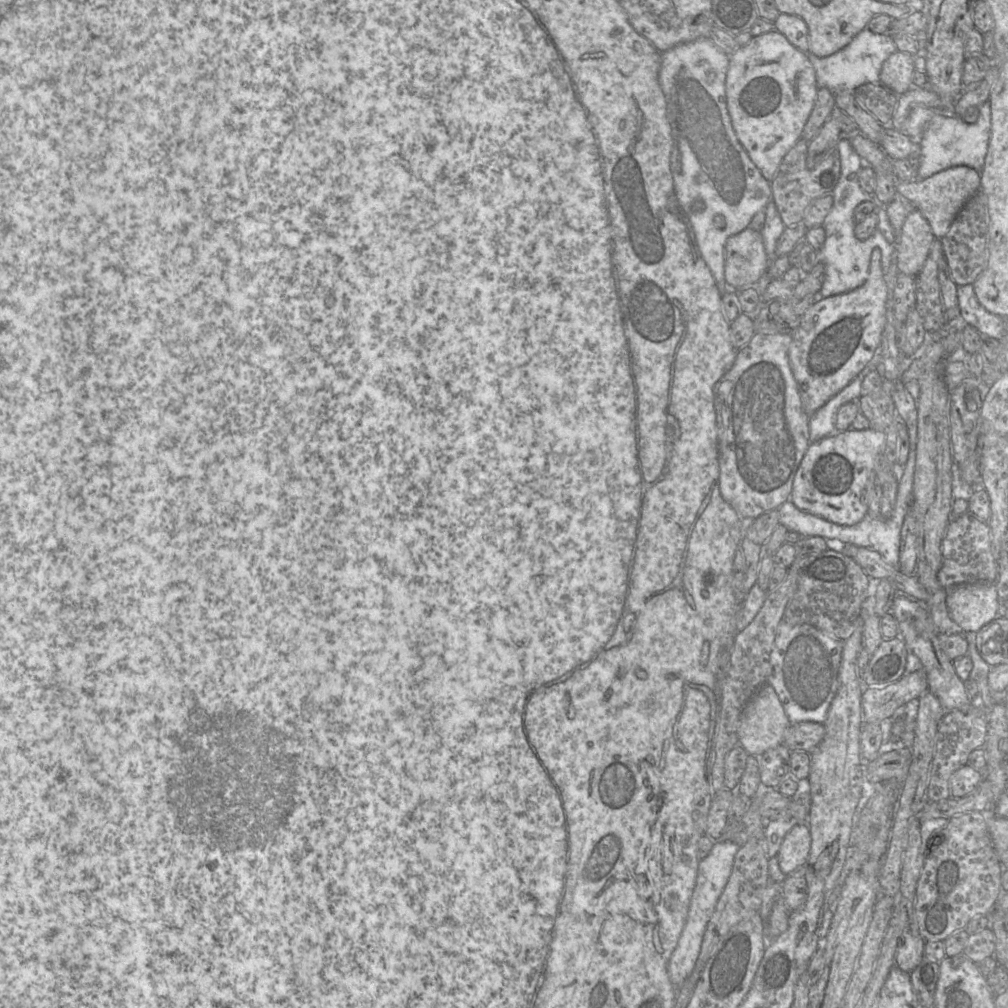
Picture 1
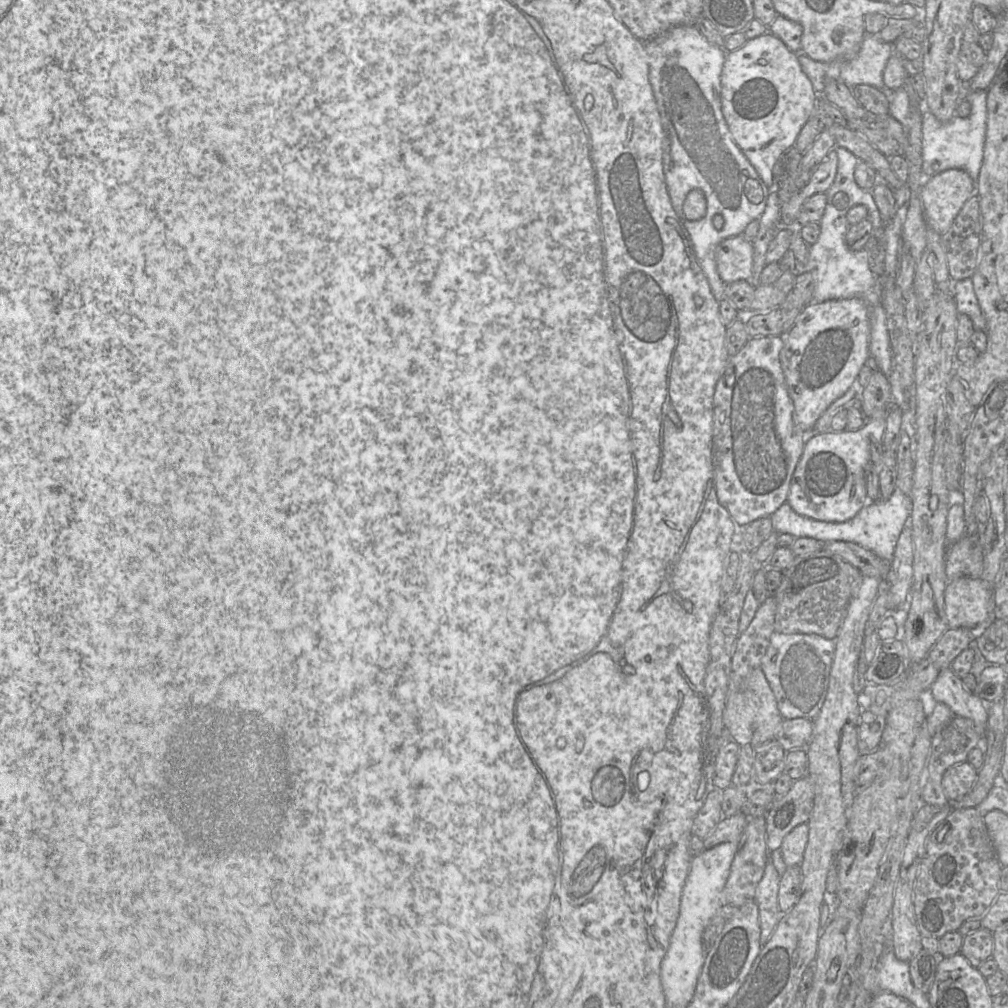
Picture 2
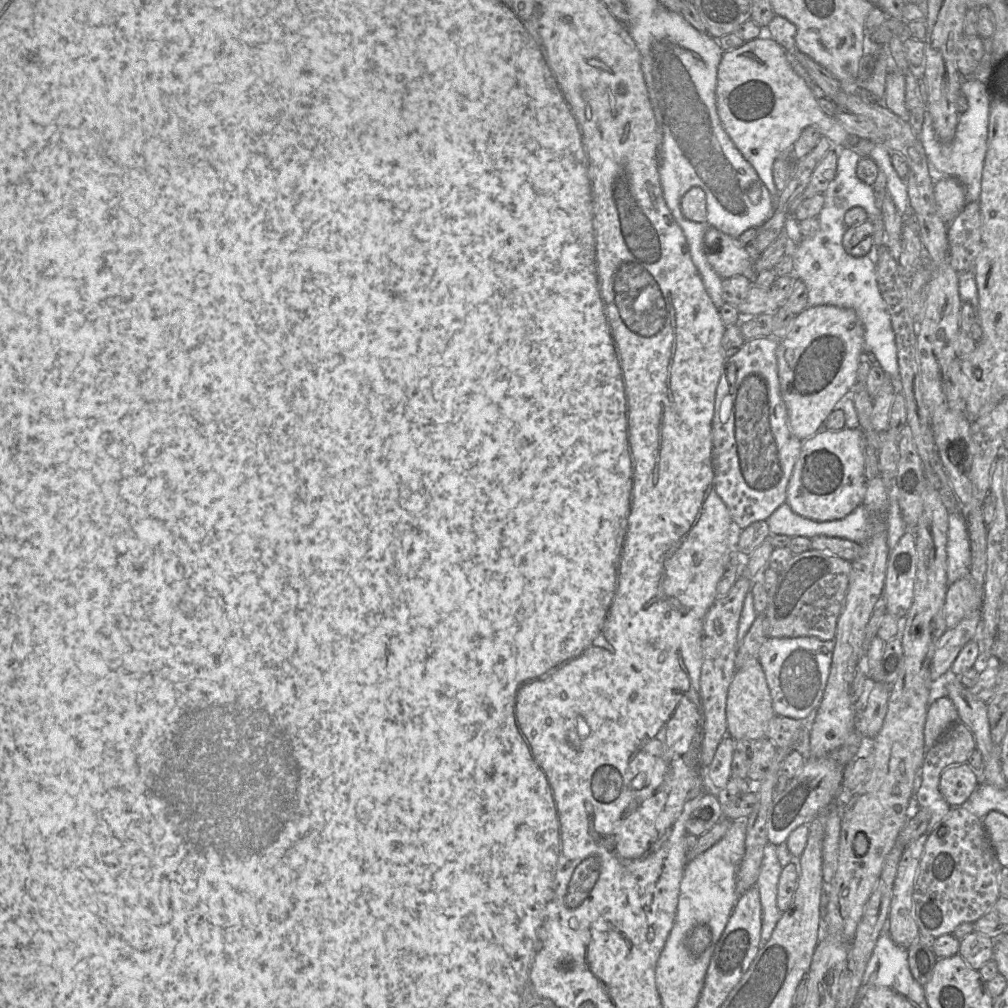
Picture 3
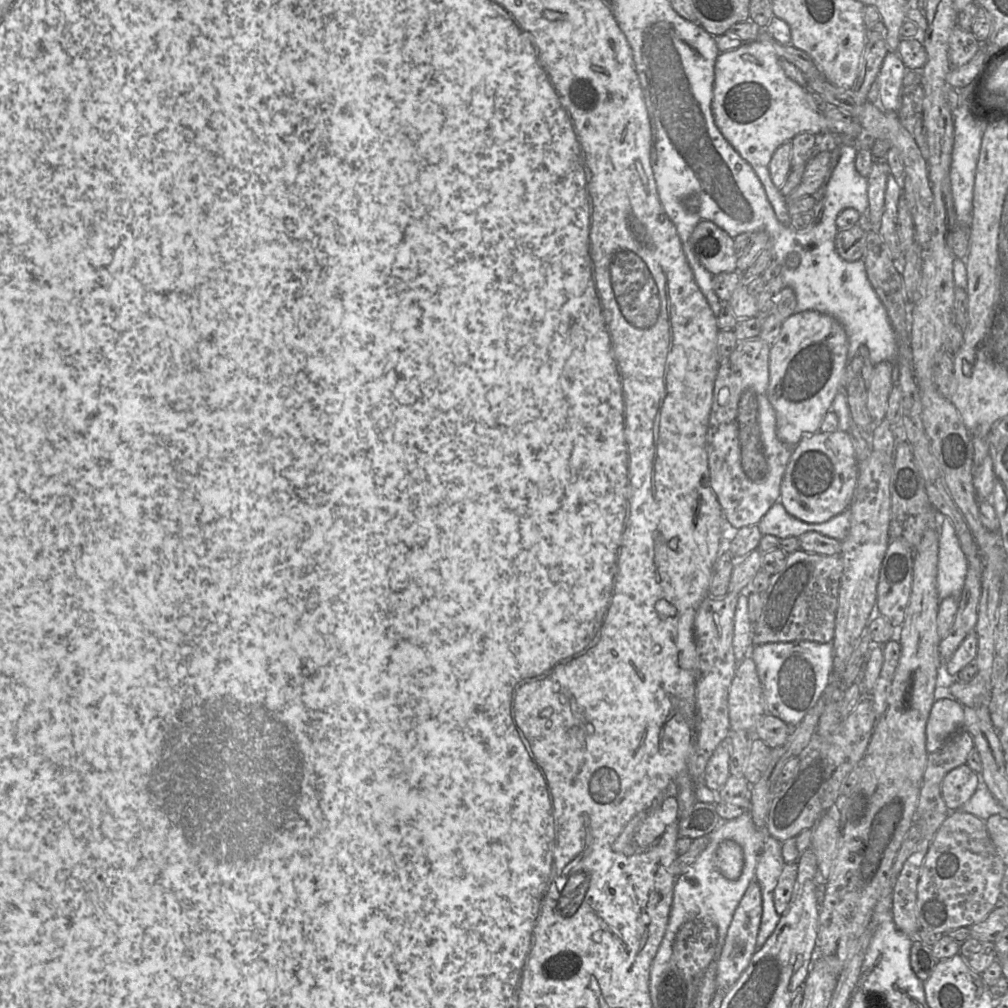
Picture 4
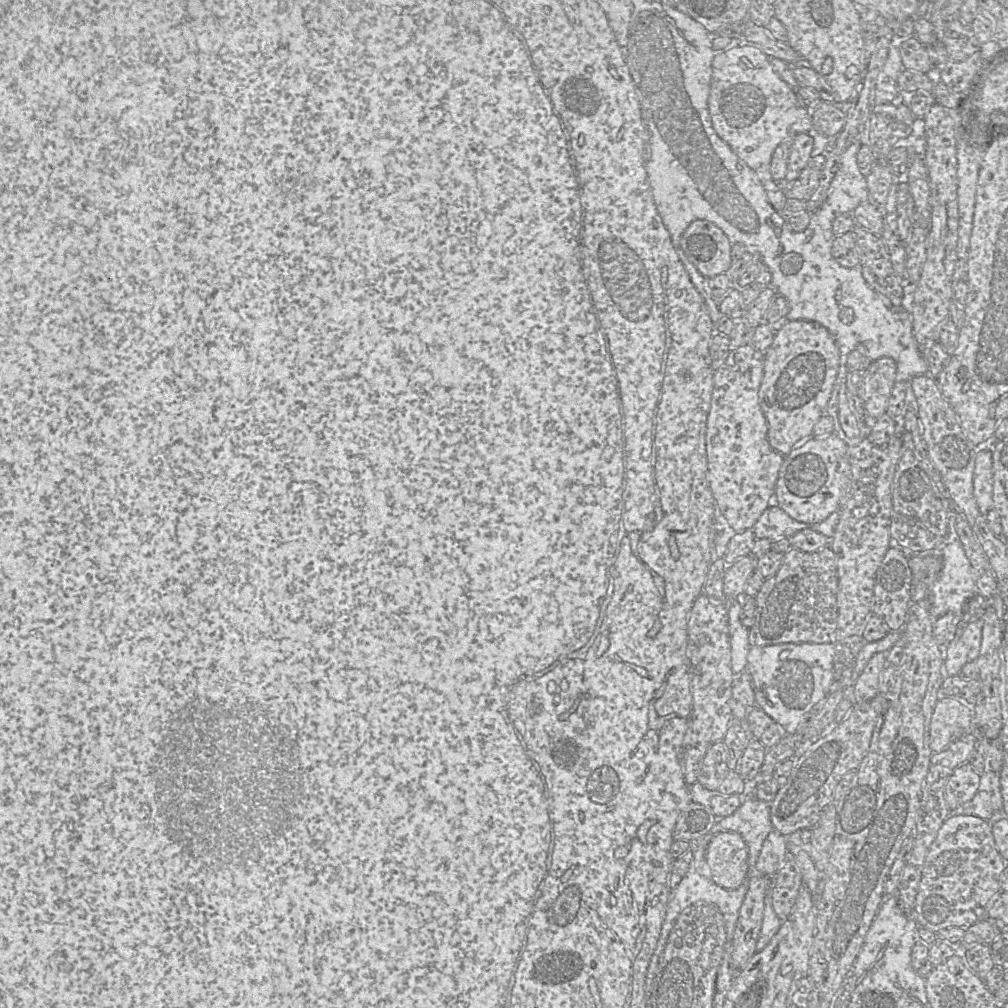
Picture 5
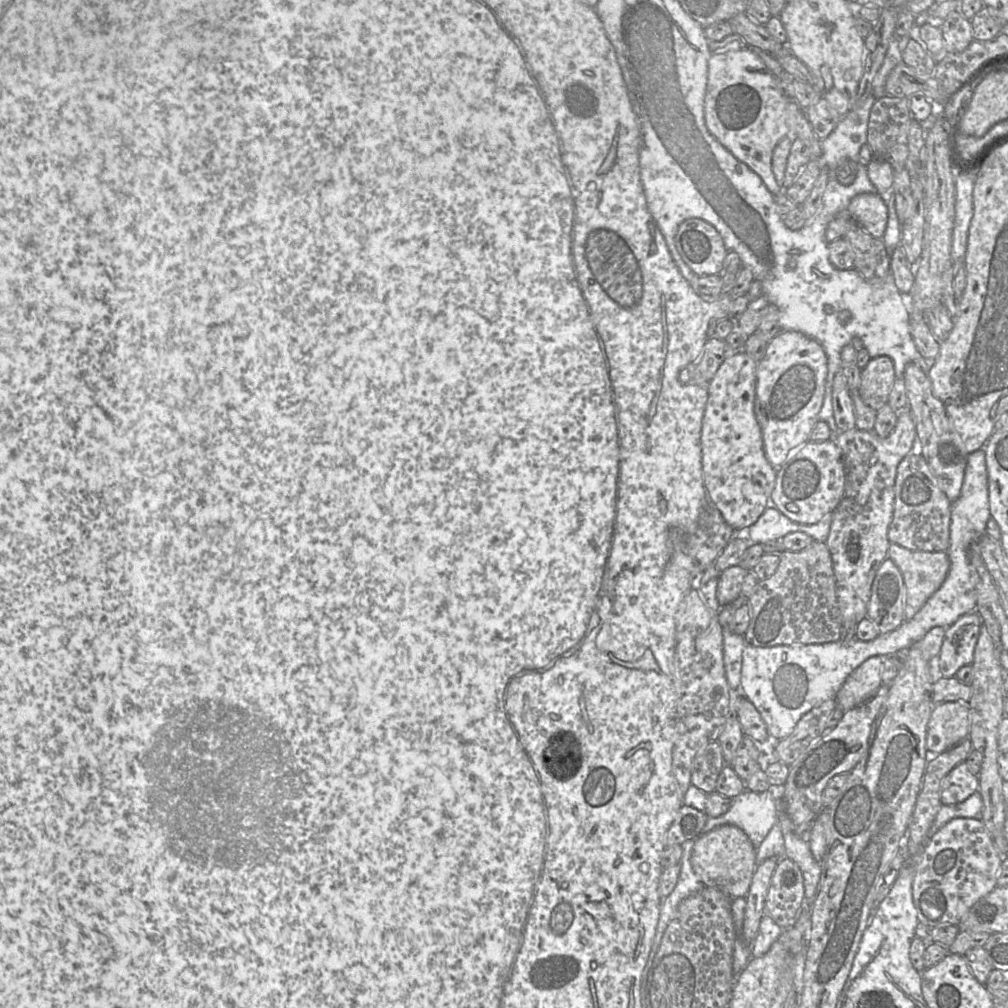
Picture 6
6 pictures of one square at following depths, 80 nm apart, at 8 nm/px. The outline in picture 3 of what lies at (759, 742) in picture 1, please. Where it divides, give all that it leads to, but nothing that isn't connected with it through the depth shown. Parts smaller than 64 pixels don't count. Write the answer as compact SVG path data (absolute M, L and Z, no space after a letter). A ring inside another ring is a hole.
M749 659L740 669L735 670L727 697L728 735L734 739L759 740L766 738L770 720L775 716L772 698L764 671L758 659Z

